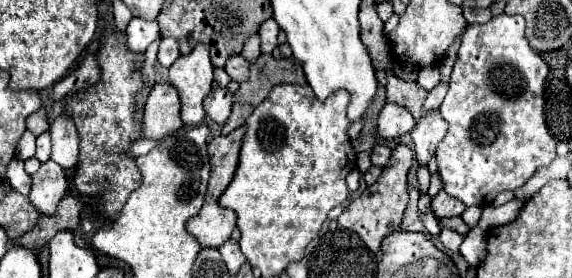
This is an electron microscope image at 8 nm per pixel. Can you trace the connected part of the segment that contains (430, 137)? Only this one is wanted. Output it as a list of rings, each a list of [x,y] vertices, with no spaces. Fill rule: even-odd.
[[[433,110],[429,114],[423,114],[417,124],[411,130],[411,138],[415,142],[415,154],[419,164],[427,164],[439,142],[443,140],[443,134],[447,132],[447,122],[443,120],[439,110]]]

